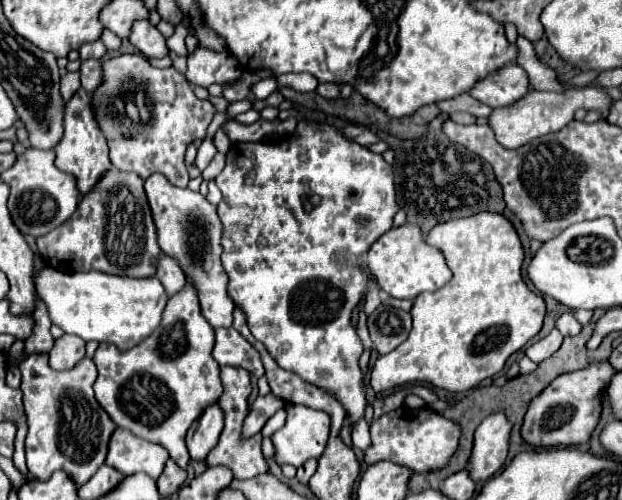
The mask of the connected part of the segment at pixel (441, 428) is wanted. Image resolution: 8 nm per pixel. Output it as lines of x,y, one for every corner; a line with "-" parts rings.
403,405
371,423
371,447
365,449
363,461
367,465
391,461
411,469
413,473
429,473
445,467
451,461
453,453
459,447
459,439
461,439
459,423
453,423
451,419
439,415
429,407
409,409
407,405

